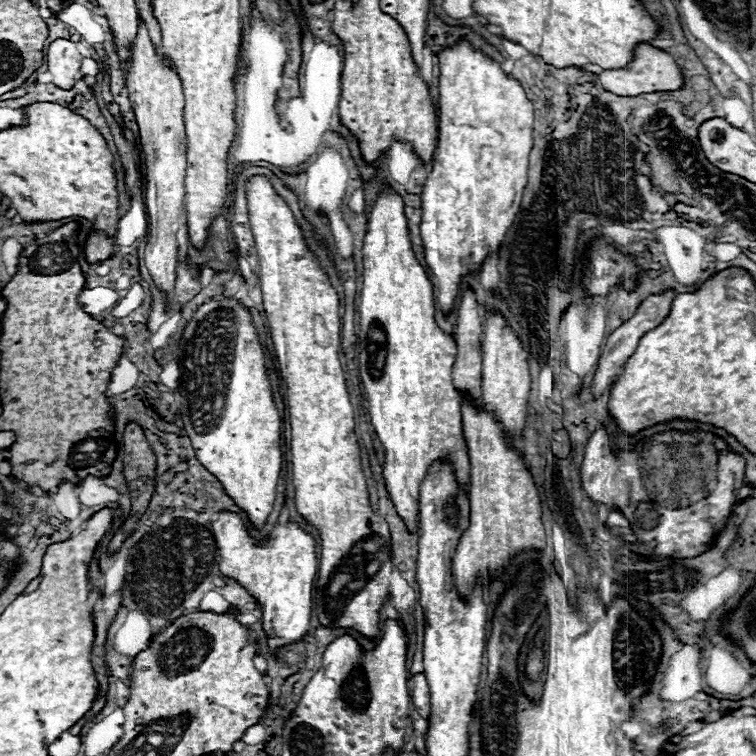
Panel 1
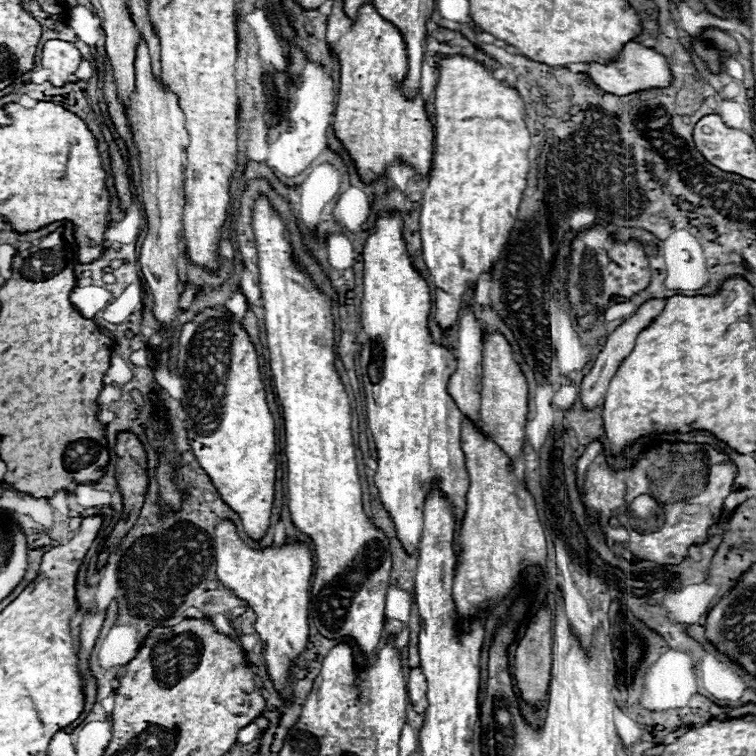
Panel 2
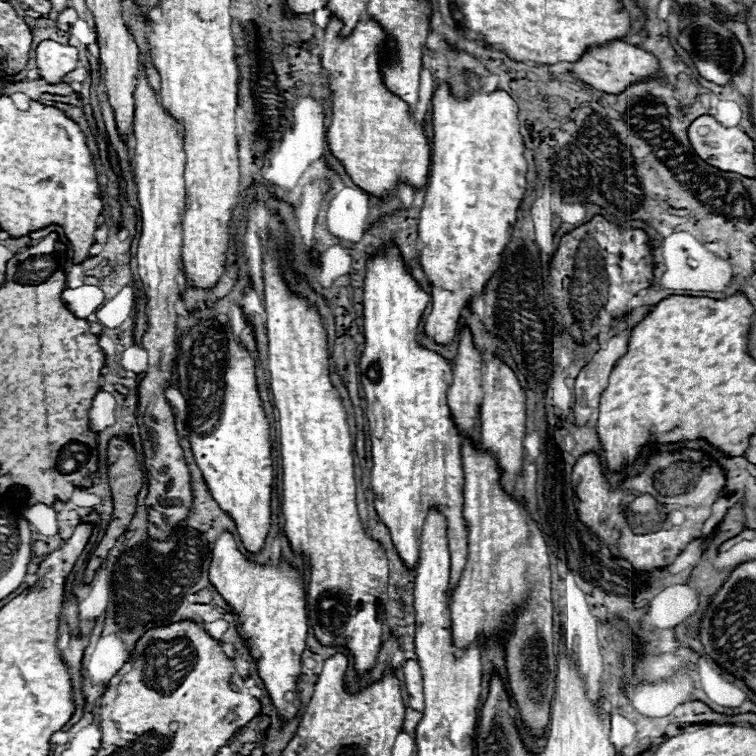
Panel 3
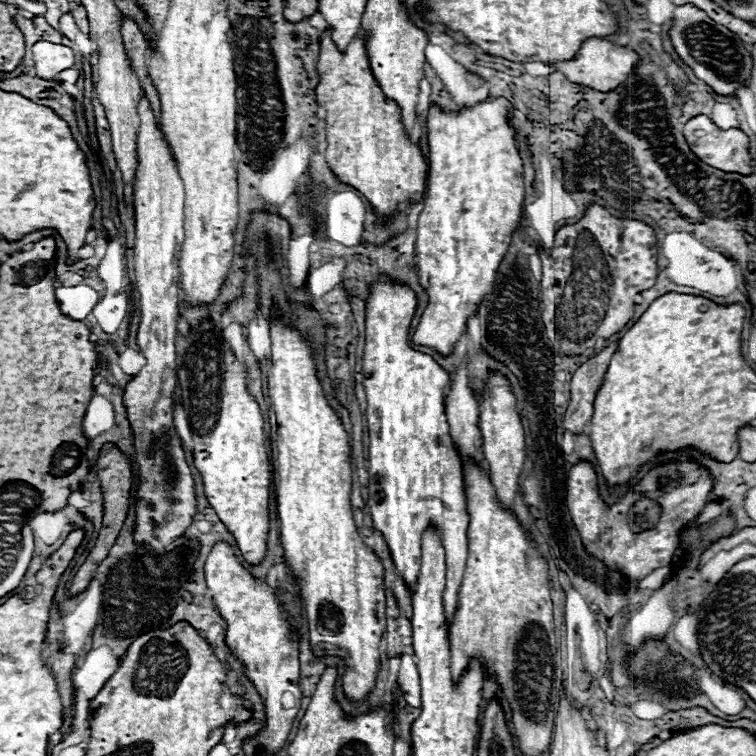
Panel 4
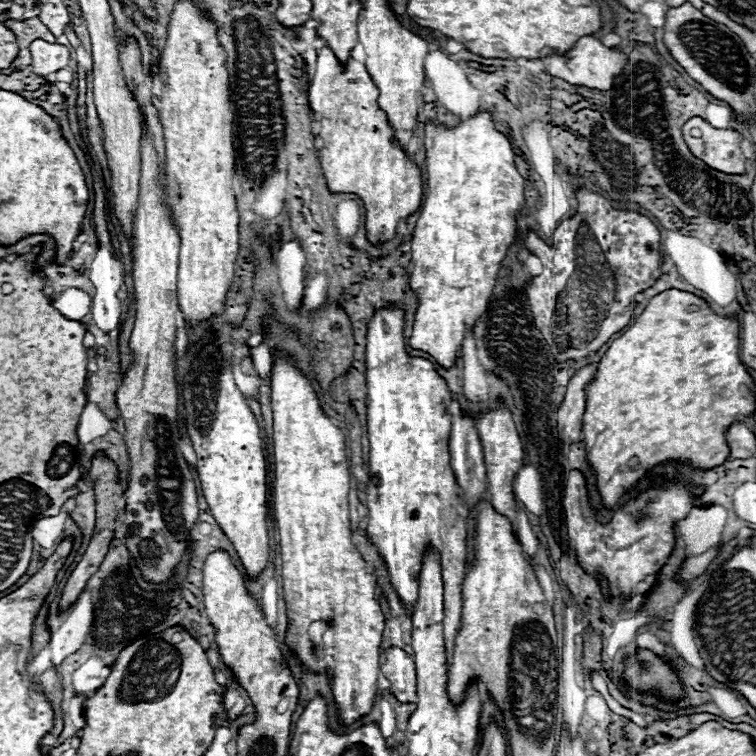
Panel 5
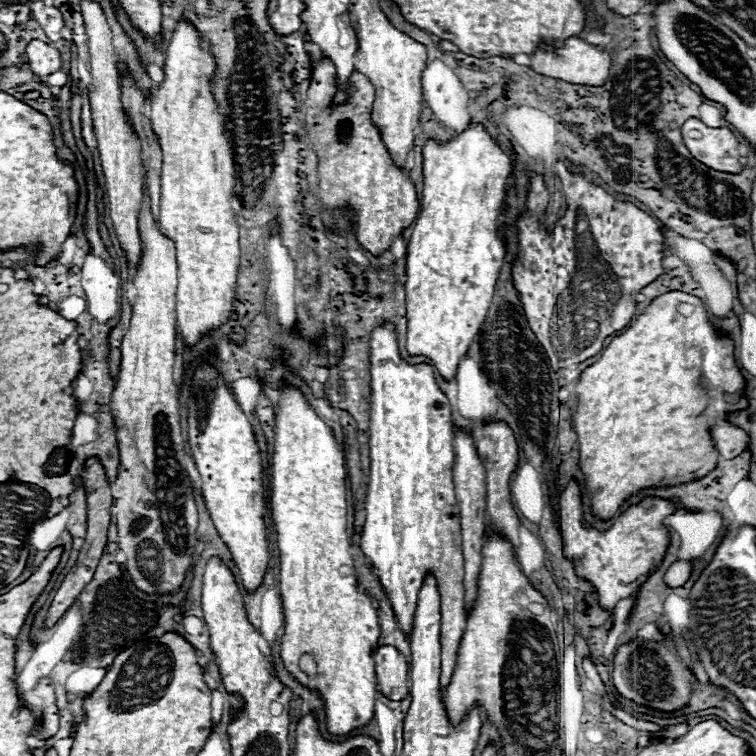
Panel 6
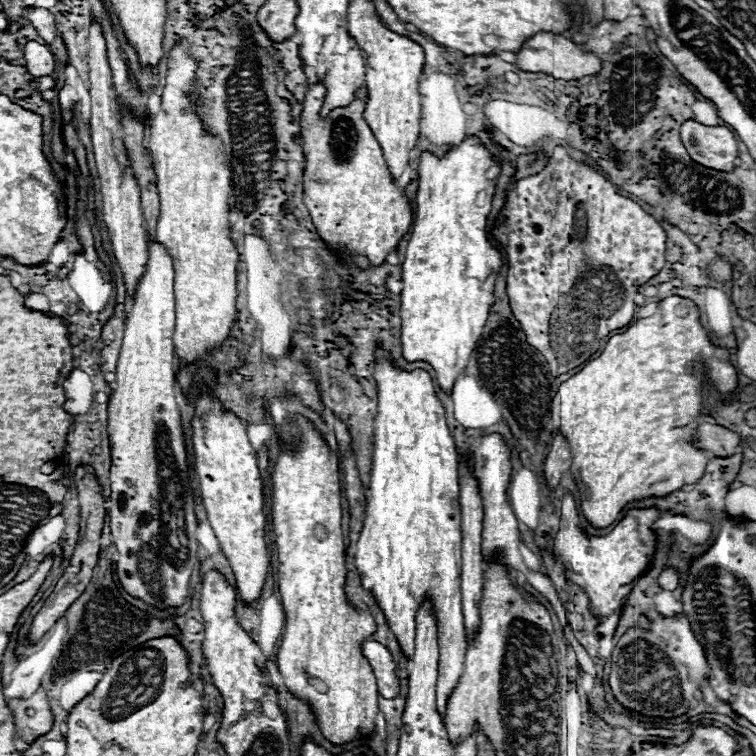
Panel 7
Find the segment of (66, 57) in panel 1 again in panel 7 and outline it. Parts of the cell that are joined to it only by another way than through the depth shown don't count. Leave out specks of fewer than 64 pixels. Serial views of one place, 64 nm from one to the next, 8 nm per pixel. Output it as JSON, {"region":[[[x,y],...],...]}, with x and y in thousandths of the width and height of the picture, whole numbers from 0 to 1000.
{"region":[[[37,56],[32,61],[32,77],[34,77],[34,95],[45,103],[66,101],[71,95],[71,77],[63,66],[63,61],[53,56]]]}

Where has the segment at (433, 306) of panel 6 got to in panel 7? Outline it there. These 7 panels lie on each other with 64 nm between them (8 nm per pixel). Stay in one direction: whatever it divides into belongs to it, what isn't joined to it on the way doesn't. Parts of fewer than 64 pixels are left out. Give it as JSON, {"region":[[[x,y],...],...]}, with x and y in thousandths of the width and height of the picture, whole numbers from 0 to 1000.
{"region":[[[627,180],[616,183],[603,198],[590,201],[587,209],[577,209],[569,201],[561,201],[556,209],[545,310],[532,347],[534,381],[529,386],[529,450],[532,474],[540,479],[566,479],[577,492],[582,516],[587,519],[598,519],[603,500],[619,484],[622,468],[632,460],[632,450],[653,399],[656,362],[664,354],[664,336],[646,312],[646,280],[653,259],[653,238],[640,233],[640,228],[656,217],[659,214]]]}

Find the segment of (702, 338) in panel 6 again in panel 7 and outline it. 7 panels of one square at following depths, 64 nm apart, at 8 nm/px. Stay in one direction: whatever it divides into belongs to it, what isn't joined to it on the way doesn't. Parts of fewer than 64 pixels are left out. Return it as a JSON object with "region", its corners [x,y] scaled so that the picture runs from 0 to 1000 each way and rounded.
{"region":[[[886,392],[870,402],[868,415],[847,421],[828,439],[810,444],[791,474],[780,476],[765,495],[741,508],[730,526],[730,561],[733,571],[751,582],[757,598],[754,622],[775,646],[767,675],[786,698],[807,696],[823,672],[839,661],[884,656],[907,640],[918,640],[931,627],[942,601],[921,595],[913,587],[913,577],[923,558],[934,556],[926,524],[931,497],[937,497],[958,524],[974,513],[974,489],[963,471],[960,463],[942,458],[918,399]]]}

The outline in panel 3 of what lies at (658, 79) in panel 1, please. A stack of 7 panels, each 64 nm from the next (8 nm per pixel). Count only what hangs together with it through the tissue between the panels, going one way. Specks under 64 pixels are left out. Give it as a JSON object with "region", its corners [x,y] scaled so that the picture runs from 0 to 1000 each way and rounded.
{"region":[[[812,53],[812,56],[799,58],[799,61],[780,61],[780,63],[775,63],[775,69],[770,71],[770,77],[762,79],[762,82],[757,82],[754,98],[759,103],[765,103],[767,108],[775,108],[775,111],[786,114],[794,122],[817,124],[833,108],[868,95],[868,90],[870,90],[870,82],[868,82],[868,77],[862,71],[841,63],[839,58],[828,58],[828,56]]]}

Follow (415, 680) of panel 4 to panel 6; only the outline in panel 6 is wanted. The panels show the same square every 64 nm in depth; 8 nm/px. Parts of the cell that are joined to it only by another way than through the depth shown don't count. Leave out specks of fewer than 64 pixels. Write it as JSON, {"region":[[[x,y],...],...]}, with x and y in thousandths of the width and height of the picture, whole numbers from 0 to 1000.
{"region":[[[500,854],[492,865],[503,915],[516,926],[532,926],[542,915],[540,878],[521,854]]]}

